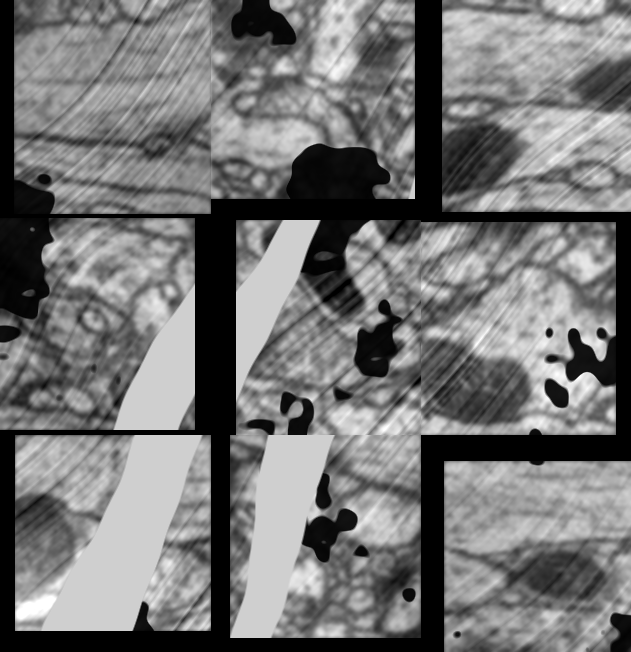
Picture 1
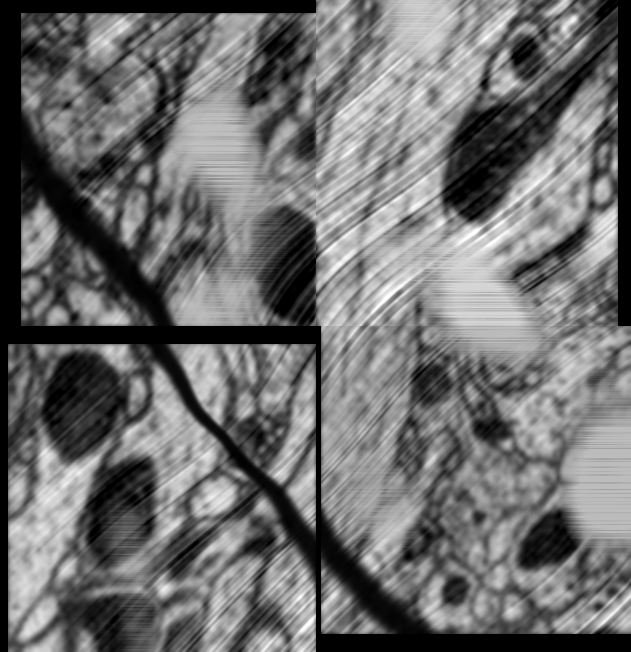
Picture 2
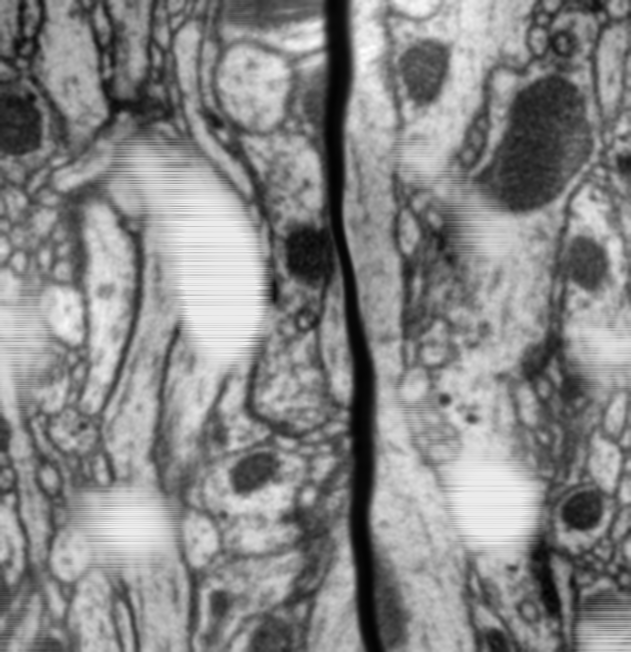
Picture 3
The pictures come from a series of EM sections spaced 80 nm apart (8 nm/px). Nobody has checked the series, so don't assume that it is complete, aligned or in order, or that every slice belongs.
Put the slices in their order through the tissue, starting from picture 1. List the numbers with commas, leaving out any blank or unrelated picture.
1, 2, 3

